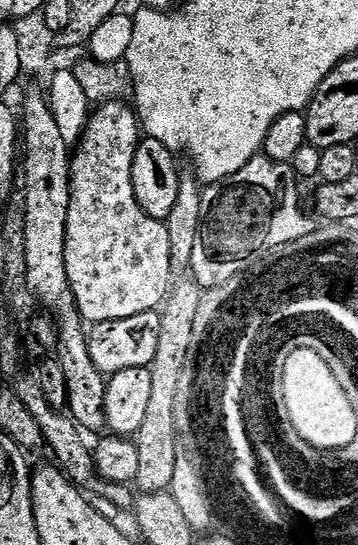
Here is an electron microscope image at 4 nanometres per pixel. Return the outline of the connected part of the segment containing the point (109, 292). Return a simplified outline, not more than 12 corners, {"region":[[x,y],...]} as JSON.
{"region":[[92,109],[69,162],[67,278],[90,325],[160,309],[166,225],[135,198],[143,129]]}

